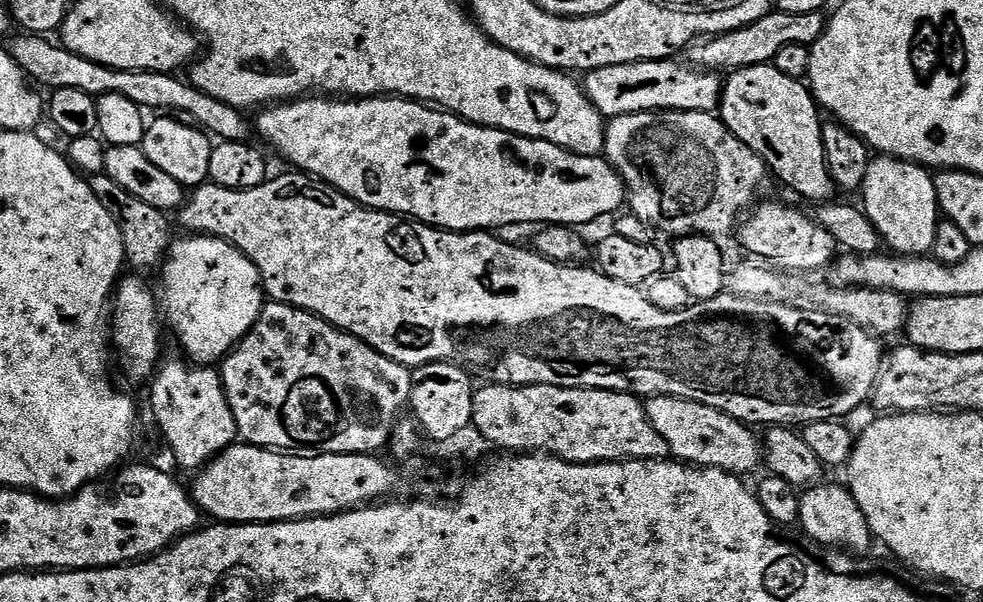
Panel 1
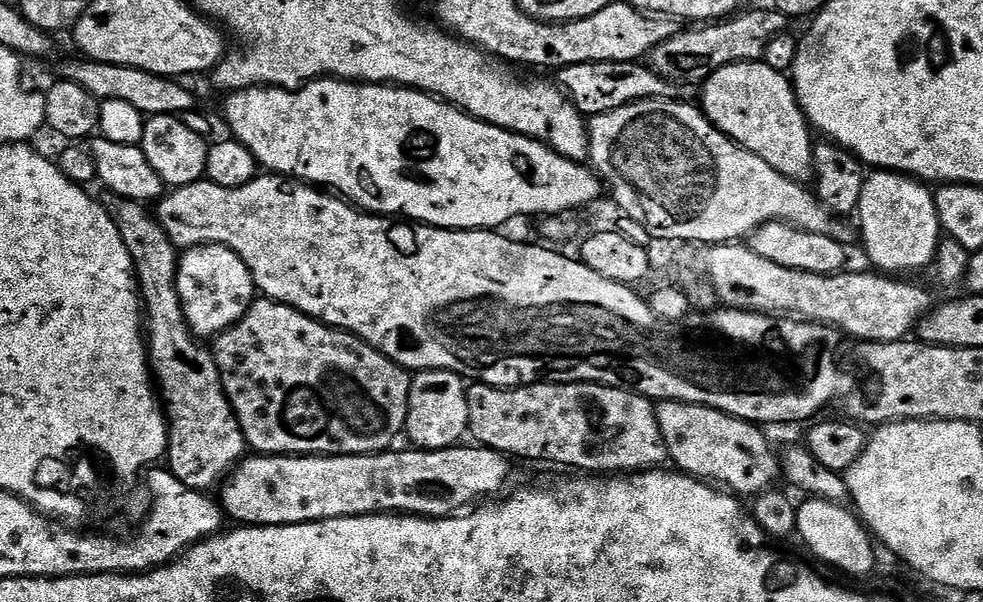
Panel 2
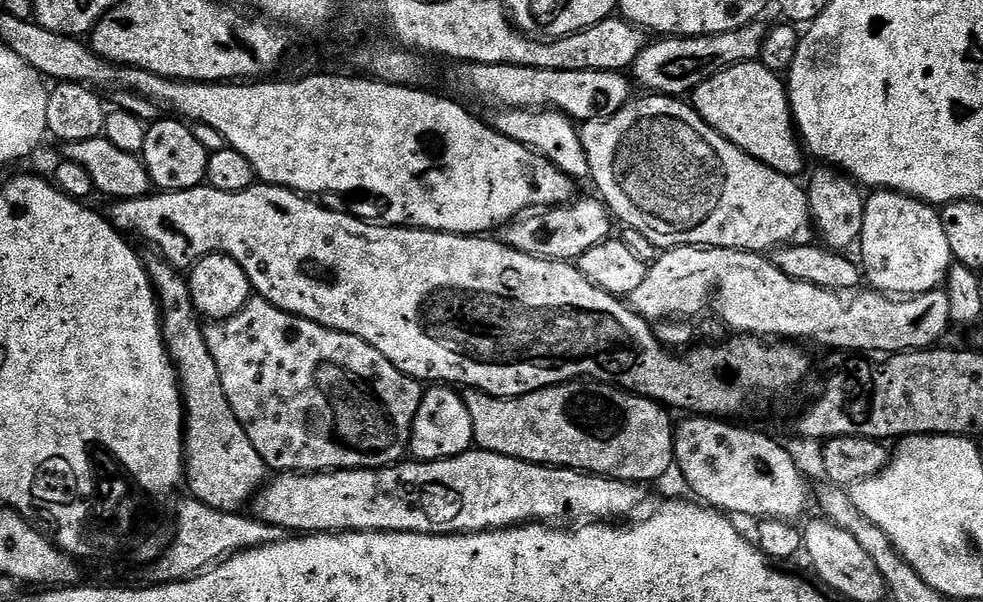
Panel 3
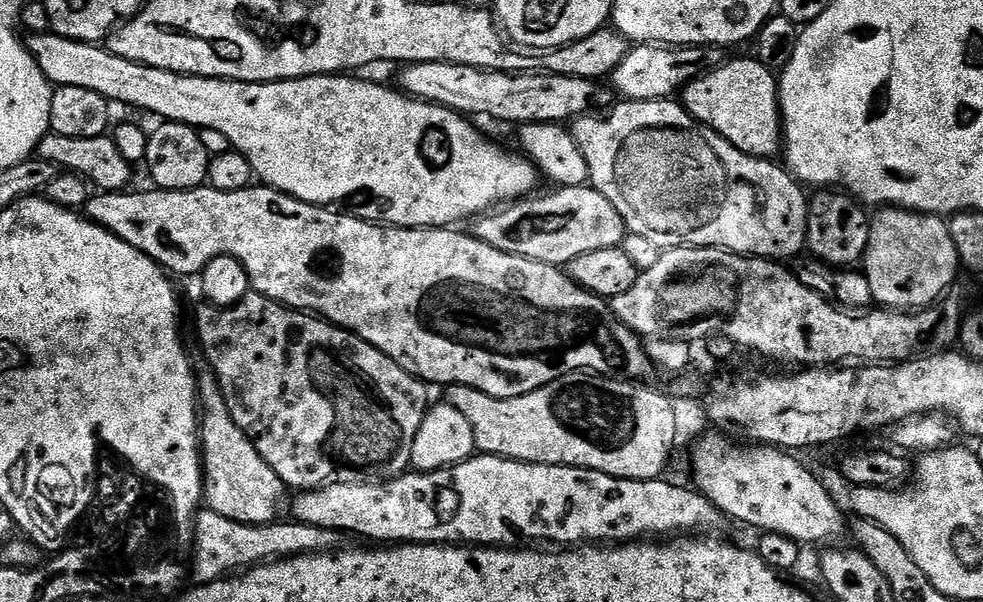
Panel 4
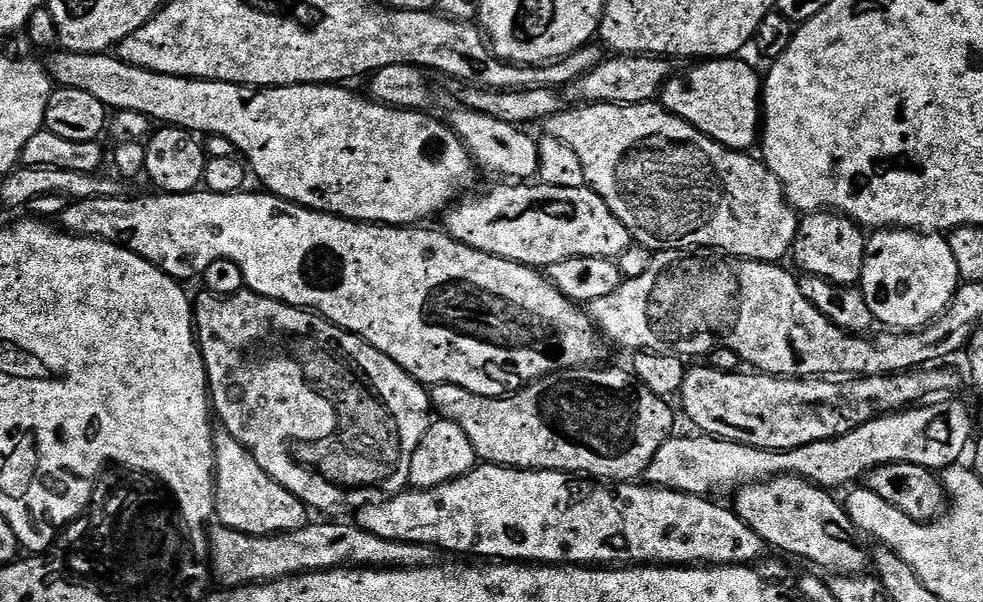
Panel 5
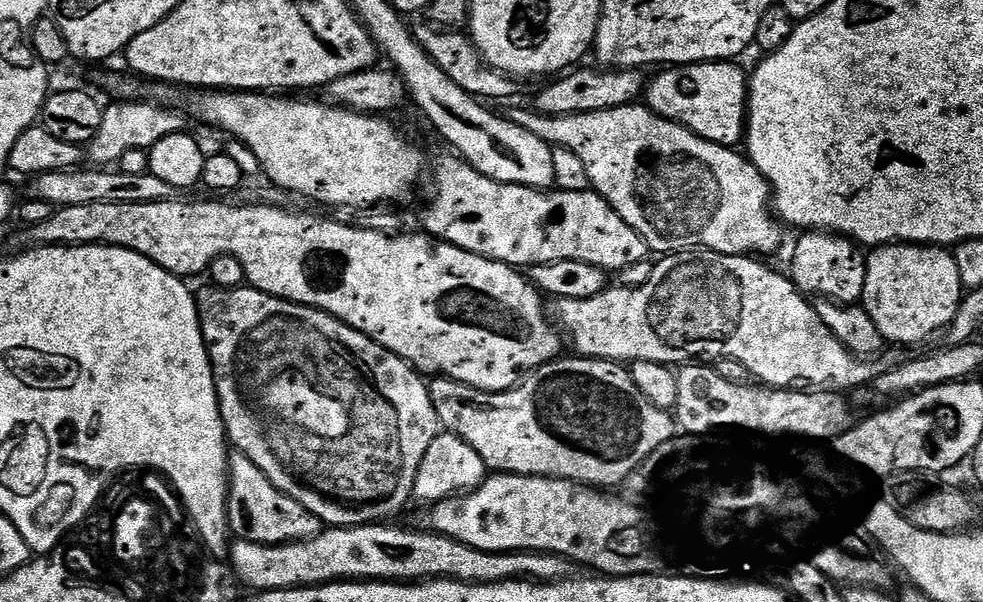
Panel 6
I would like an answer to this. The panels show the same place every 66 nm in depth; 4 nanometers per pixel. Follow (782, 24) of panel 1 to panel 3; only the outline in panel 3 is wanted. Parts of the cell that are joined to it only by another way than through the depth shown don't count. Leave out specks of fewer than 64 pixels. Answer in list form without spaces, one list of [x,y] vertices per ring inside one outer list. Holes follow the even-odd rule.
[[[757,22],[742,26],[742,30],[734,30],[726,34],[713,36],[670,36],[656,38],[645,43],[642,54],[632,63],[630,76],[637,85],[640,84],[648,94],[658,96],[687,97],[702,82],[709,80],[727,68],[736,64],[756,62],[760,59],[762,42],[766,31],[765,25]],[[640,83],[640,84],[639,84]]]

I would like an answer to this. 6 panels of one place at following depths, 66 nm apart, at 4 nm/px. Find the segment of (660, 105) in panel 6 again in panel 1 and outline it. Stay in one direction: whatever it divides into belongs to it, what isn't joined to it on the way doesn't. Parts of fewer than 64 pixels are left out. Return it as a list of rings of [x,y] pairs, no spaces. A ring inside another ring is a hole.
[[[771,64],[739,68],[723,81],[718,115],[729,132],[762,158],[771,175],[773,172],[802,199],[815,202],[833,199],[834,185],[820,146],[822,112],[807,83],[786,78],[782,70]]]

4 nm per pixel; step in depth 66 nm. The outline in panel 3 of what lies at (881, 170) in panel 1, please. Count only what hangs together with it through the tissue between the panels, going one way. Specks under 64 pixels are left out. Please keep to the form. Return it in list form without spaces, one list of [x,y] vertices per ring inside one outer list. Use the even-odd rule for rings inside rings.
[[[876,190],[865,199],[864,221],[862,234],[858,245],[859,263],[862,265],[863,275],[873,289],[896,298],[917,296],[932,292],[941,287],[948,279],[948,271],[954,263],[950,242],[946,238],[946,230],[942,230],[939,211],[933,205],[925,204],[922,200],[915,200],[913,196],[904,196],[900,192]]]

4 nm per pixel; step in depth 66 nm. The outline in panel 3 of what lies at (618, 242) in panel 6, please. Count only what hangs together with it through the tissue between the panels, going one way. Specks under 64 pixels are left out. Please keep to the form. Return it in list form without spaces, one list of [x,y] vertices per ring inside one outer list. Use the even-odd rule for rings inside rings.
[[[573,199],[555,208],[521,215],[503,229],[503,232],[505,231],[504,236],[502,235],[503,243],[531,256],[575,262],[579,256],[586,254],[586,250],[590,250],[590,246],[598,246],[603,240],[609,239],[613,235],[612,224],[614,225],[613,217],[599,199],[580,199]]]

